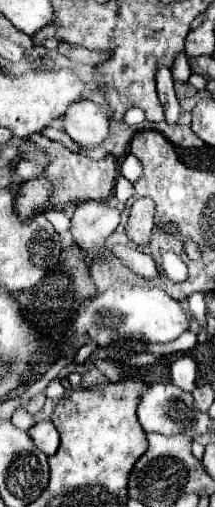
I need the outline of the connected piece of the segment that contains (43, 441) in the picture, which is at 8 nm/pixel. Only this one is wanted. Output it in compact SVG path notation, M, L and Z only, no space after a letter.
M48 421L48 423L36 423L28 429L28 435L32 437L34 445L38 449L42 449L46 455L54 455L58 445L60 445L60 437L58 437L58 431L56 427Z

